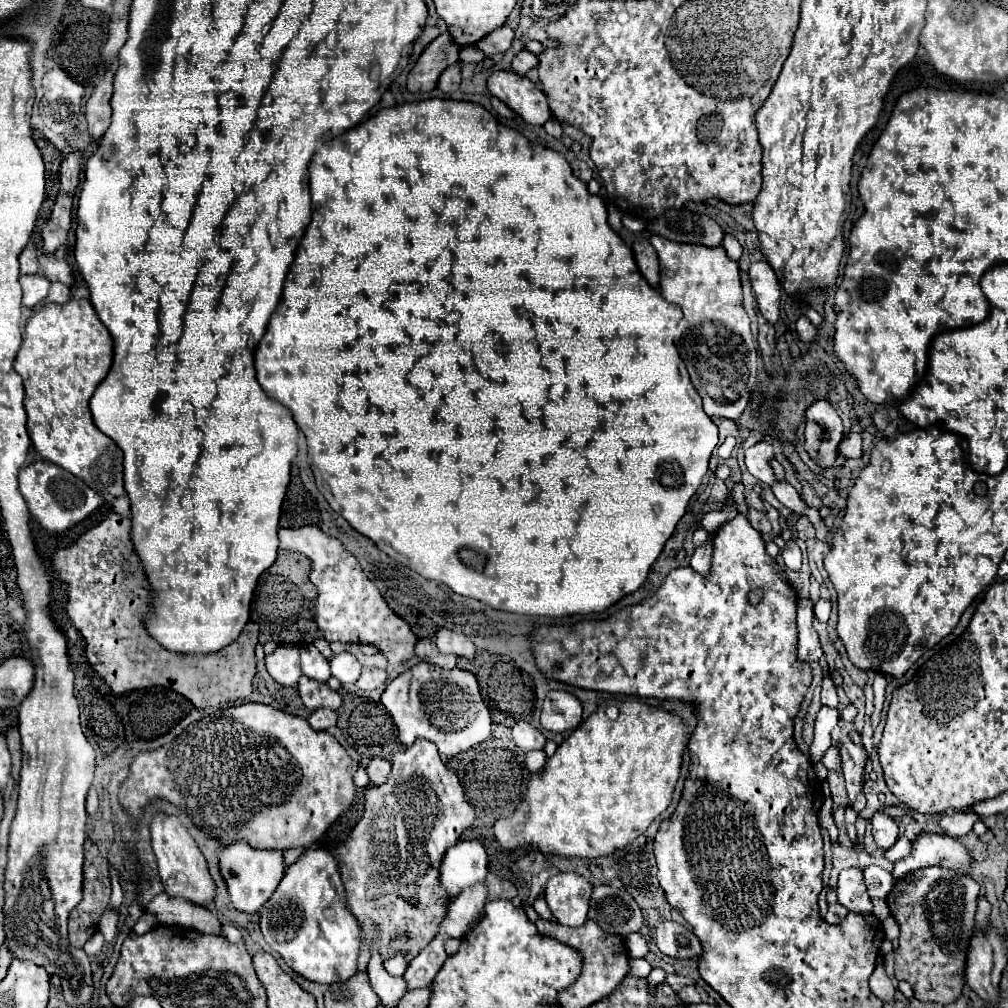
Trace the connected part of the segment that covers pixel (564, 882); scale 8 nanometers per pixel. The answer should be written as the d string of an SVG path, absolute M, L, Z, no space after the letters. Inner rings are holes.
M562 872L546 882L544 898L552 916L562 926L584 926L590 908L592 886L574 872Z

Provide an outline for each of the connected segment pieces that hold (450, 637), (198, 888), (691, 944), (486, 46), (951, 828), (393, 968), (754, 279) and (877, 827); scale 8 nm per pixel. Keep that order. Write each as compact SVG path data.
M440 628L436 632L436 646L440 652L464 656L464 658L474 658L474 650L476 650L474 644L464 634L456 634L448 628Z
M158 814L150 824L150 834L152 834L152 850L158 860L158 872L162 878L164 892L174 898L186 898L198 906L210 906L210 902L214 902L216 896L214 880L208 874L208 866L202 852L198 850L194 838L188 834L184 824L176 816Z
M662 920L656 926L656 946L662 954L672 958L698 958L702 946L694 932L672 920Z
M502 26L498 30L494 30L492 34L488 34L486 38L482 38L476 46L486 54L486 56L494 56L498 52L506 52L512 44L512 36L514 36L514 30L508 28L508 26Z
M954 812L954 814L948 814L948 816L940 818L938 824L944 828L946 834L958 838L958 836L968 834L976 822L984 822L988 828L994 828L996 818L994 816L978 816L976 812L970 812L970 814L966 814L966 812Z
M398 954L398 956L394 956L394 958L390 958L390 960L384 962L384 968L392 976L402 976L406 972L406 966L408 966L408 962L406 962L406 958L402 954Z
M766 262L750 264L750 282L756 294L756 306L768 324L778 322L780 308L780 288L774 270Z
M876 812L872 816L872 834L874 834L876 846L886 852L898 840L898 824L890 816L886 816L882 812Z

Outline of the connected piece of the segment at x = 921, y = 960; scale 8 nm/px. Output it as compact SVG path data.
M930 866L898 878L886 896L892 918L900 926L894 970L898 980L906 980L920 1002L954 1002L964 986L966 950L974 930L976 900L980 886L962 872Z

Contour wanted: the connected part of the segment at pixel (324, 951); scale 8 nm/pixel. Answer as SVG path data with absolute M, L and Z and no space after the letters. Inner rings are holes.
M322 848L306 850L288 866L276 892L260 908L260 928L270 948L276 950L294 972L310 982L346 982L358 972L360 926L346 906L338 864L334 856Z

